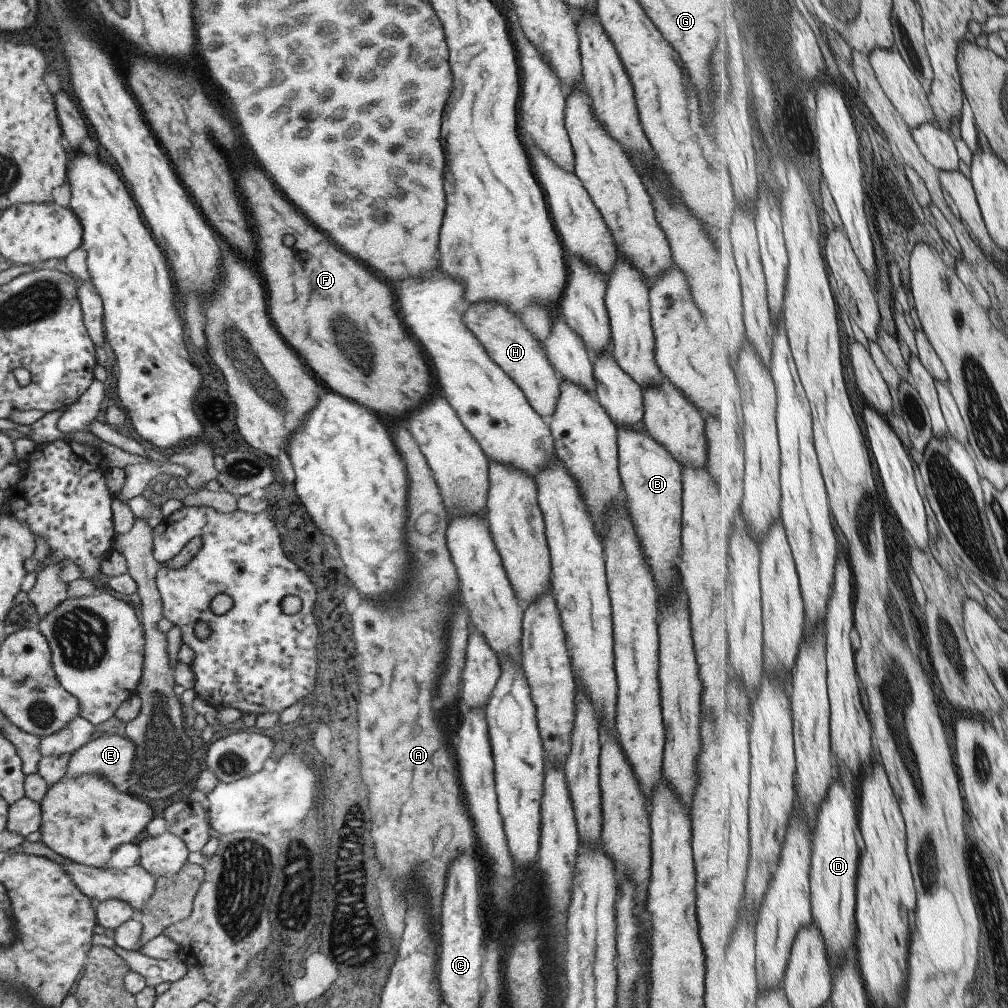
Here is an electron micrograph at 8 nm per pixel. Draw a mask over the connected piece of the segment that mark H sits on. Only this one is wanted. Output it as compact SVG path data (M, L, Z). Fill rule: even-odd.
M485 300L479 304L471 304L463 316L463 322L469 328L469 332L479 340L479 344L485 348L487 356L521 390L531 410L547 421L553 414L559 398L560 380L553 366L545 358L544 348L529 334L520 318L509 312L505 304L489 304L489 300Z

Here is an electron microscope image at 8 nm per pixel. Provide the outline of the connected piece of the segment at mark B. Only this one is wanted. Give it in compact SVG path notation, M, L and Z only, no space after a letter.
M643 427L641 428L616 428L616 451L618 456L618 473L624 492L624 505L633 526L635 536L641 540L641 546L647 556L647 564L651 568L651 574L655 576L655 584L665 592L671 588L671 582L675 580L673 560L679 552L679 520L681 520L681 488L679 488L679 464L665 452L661 444L657 444Z

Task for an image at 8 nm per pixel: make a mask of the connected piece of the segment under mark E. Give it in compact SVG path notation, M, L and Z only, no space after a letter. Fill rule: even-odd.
M103 733L71 754L64 776L73 778L97 774L118 787L129 780L133 758L131 740L125 736Z

